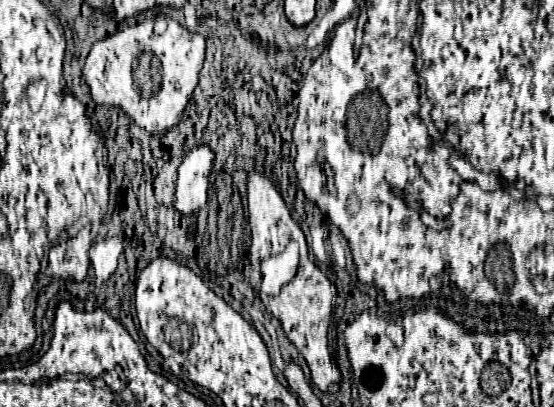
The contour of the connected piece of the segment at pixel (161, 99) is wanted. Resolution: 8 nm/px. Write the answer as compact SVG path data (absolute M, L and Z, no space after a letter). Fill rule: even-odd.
M165 17L165 31L155 35L153 19L149 19L149 21L137 23L137 25L133 25L133 27L125 27L125 29L121 29L121 31L109 35L109 37L97 41L97 43L91 47L89 55L87 55L87 61L85 61L85 67L83 67L83 77L85 77L85 81L87 81L89 89L91 89L91 97L93 97L93 101L95 101L97 105L117 105L117 107L121 107L129 117L133 117L139 127L143 127L143 129L147 129L149 133L155 133L155 135L157 135L157 133L163 133L163 131L167 131L169 127L173 127L173 125L179 123L179 115L181 115L181 111L185 109L185 105L187 105L187 101L189 101L193 89L197 87L197 81L199 81L197 75L199 75L199 71L201 71L203 59L205 59L205 39L203 39L199 33L191 33L191 31L189 31L187 27L183 27L179 21L175 21L175 19L171 19L171 17ZM141 51L151 51L153 59L151 59L149 63L143 61L143 65L139 65L137 57L139 57ZM151 73L155 73L157 77L163 75L163 77L161 77L161 83L159 83L159 81L147 81L149 77L153 77Z

